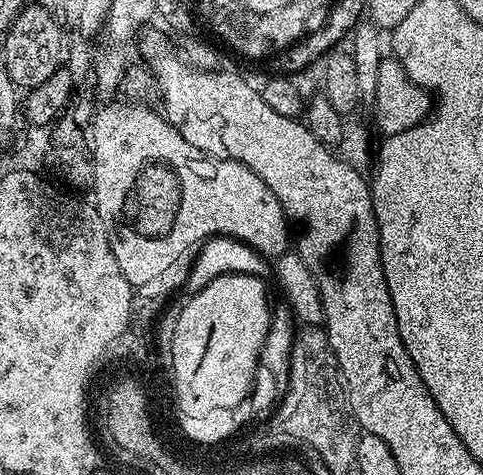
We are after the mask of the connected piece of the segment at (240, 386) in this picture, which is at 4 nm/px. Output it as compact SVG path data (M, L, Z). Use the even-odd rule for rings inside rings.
M223 274L219 278L213 279L203 290L190 294L188 301L182 302L183 310L181 315L177 315L177 328L173 330L173 355L171 356L172 375L179 377L179 400L186 409L187 414L204 414L214 406L224 406L235 404L239 398L248 398L251 393L251 380L255 377L255 368L260 368L261 354L264 345L267 344L267 330L271 327L272 306L267 306L267 289L264 282L249 274Z

